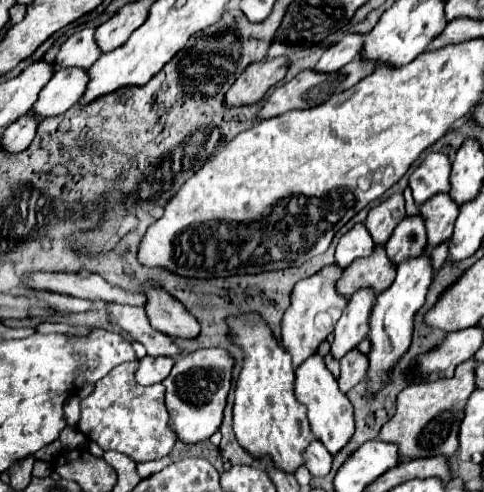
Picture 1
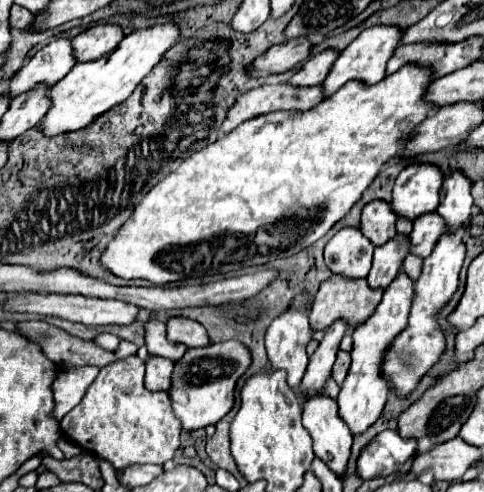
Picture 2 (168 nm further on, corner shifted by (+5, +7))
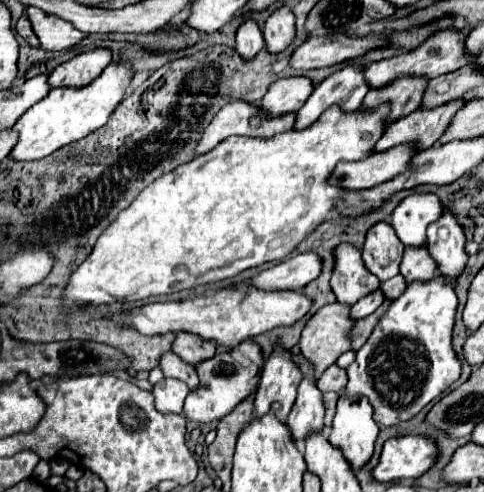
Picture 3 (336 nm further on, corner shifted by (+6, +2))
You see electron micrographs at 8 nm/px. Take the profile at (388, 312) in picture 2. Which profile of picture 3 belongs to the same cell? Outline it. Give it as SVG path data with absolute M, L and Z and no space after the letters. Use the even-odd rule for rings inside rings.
M342 393L332 421L330 441L342 449L352 469L362 467L372 457L378 431L370 401Z

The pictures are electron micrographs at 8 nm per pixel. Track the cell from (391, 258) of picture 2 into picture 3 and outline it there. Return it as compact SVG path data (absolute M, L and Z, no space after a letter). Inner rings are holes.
M376 289L376 291L368 293L368 295L362 297L358 303L354 303L354 307L352 307L352 317L356 317L356 319L368 317L370 313L374 313L374 311L382 305L382 301L384 301L382 289Z

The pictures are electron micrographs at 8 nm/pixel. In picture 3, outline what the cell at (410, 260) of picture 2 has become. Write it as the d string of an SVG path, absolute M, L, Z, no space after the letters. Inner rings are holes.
M398 273L396 277L392 277L392 279L384 281L384 283L380 283L380 289L384 291L384 295L386 295L388 299L398 299L398 297L404 293L404 289L406 289L404 275L400 277L400 273Z

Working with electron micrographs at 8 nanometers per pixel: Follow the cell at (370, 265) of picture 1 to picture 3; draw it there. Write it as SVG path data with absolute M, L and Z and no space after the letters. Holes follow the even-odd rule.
M334 301L334 303L328 303L324 307L320 307L306 323L304 331L302 331L302 339L300 339L300 351L302 355L310 361L310 365L316 367L316 377L328 367L332 365L344 351L348 351L352 347L352 329L356 325L356 319L350 317L350 309L352 305L346 305L346 303L340 303L340 301Z

